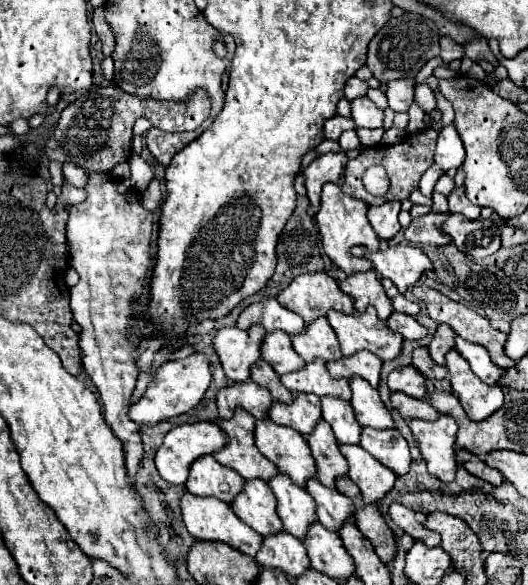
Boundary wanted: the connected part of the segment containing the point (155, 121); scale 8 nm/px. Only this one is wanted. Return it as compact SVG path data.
M118 86L92 88L92 94L76 98L68 104L58 120L56 132L46 140L46 156L50 160L70 160L88 170L110 172L118 162L126 162L130 158L130 140L132 126L136 118L145 117L152 126L166 132L182 132L196 130L210 114L210 100L202 90L194 94L190 102L154 102L150 98L134 98L120 90Z

